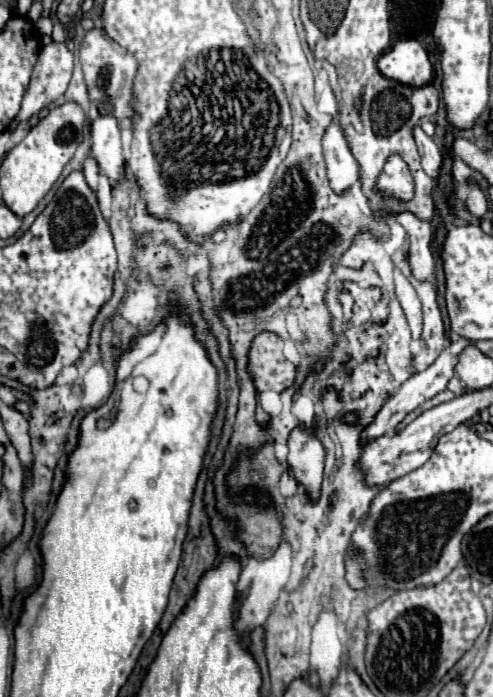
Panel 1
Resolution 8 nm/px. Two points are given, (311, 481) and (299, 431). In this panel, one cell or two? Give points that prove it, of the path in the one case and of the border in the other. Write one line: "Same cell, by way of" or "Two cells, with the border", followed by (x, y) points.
Same cell, by way of (312, 443)

